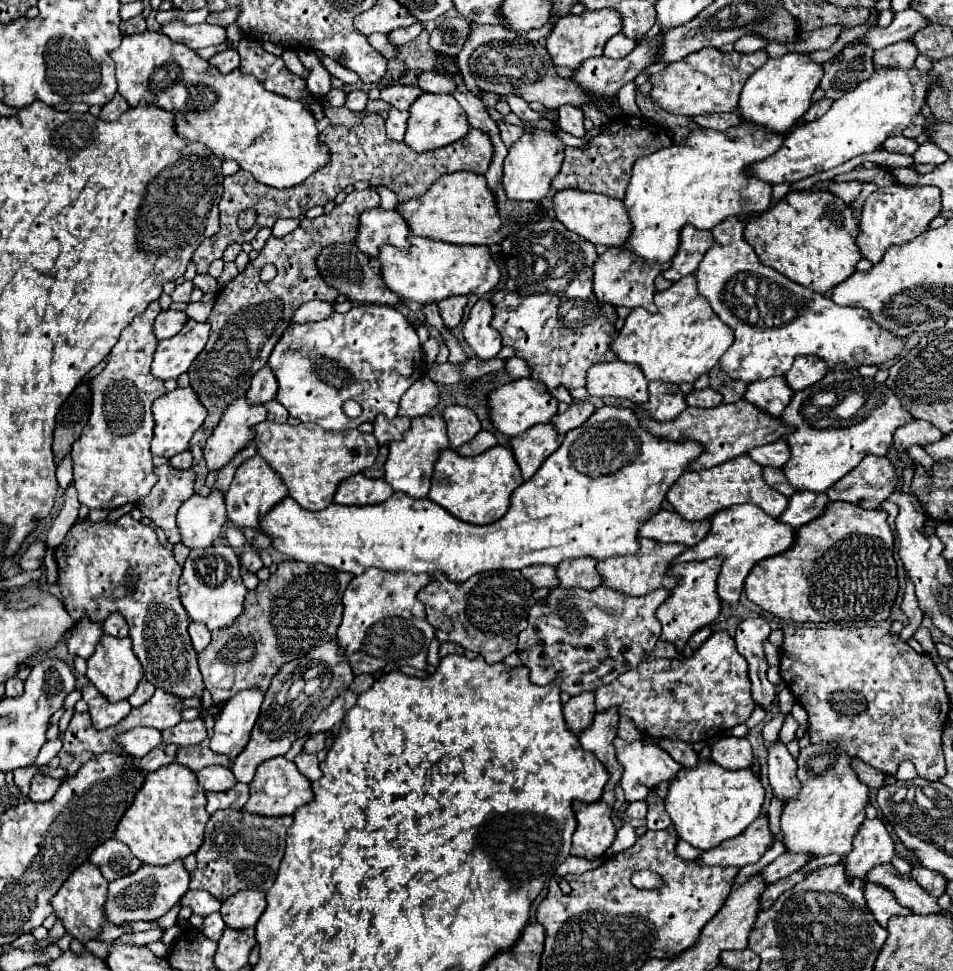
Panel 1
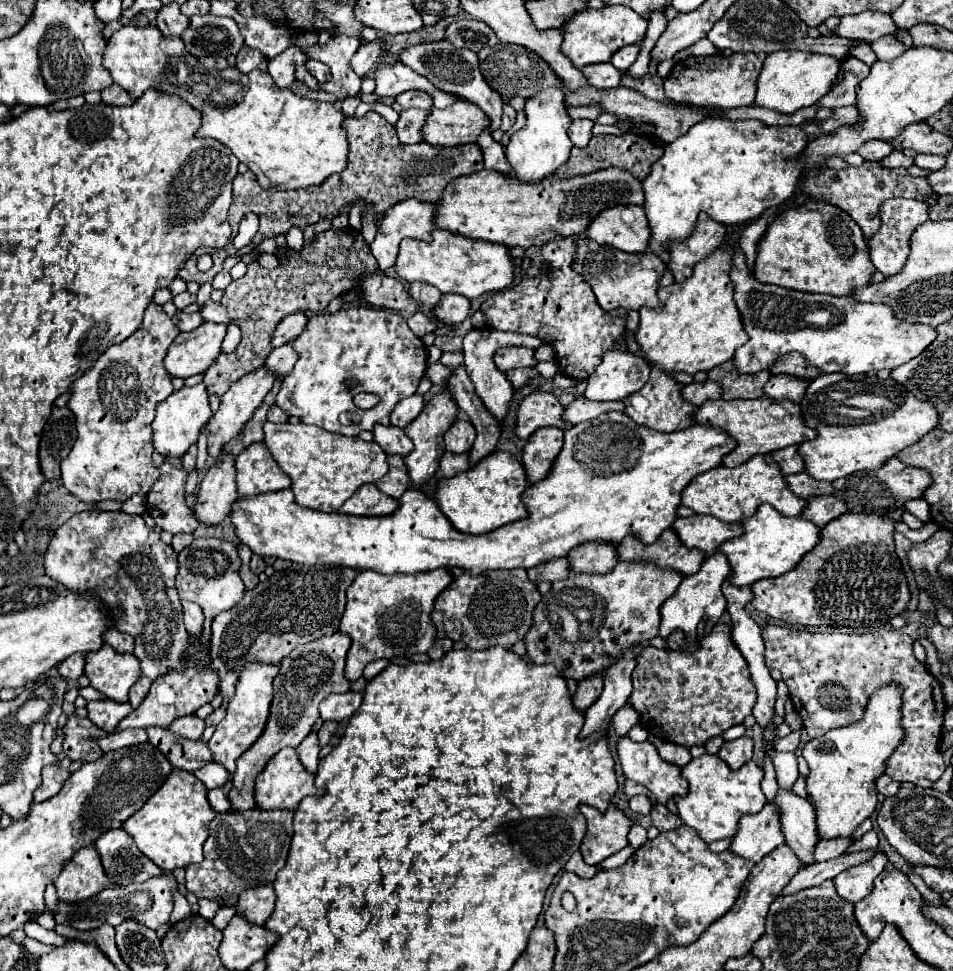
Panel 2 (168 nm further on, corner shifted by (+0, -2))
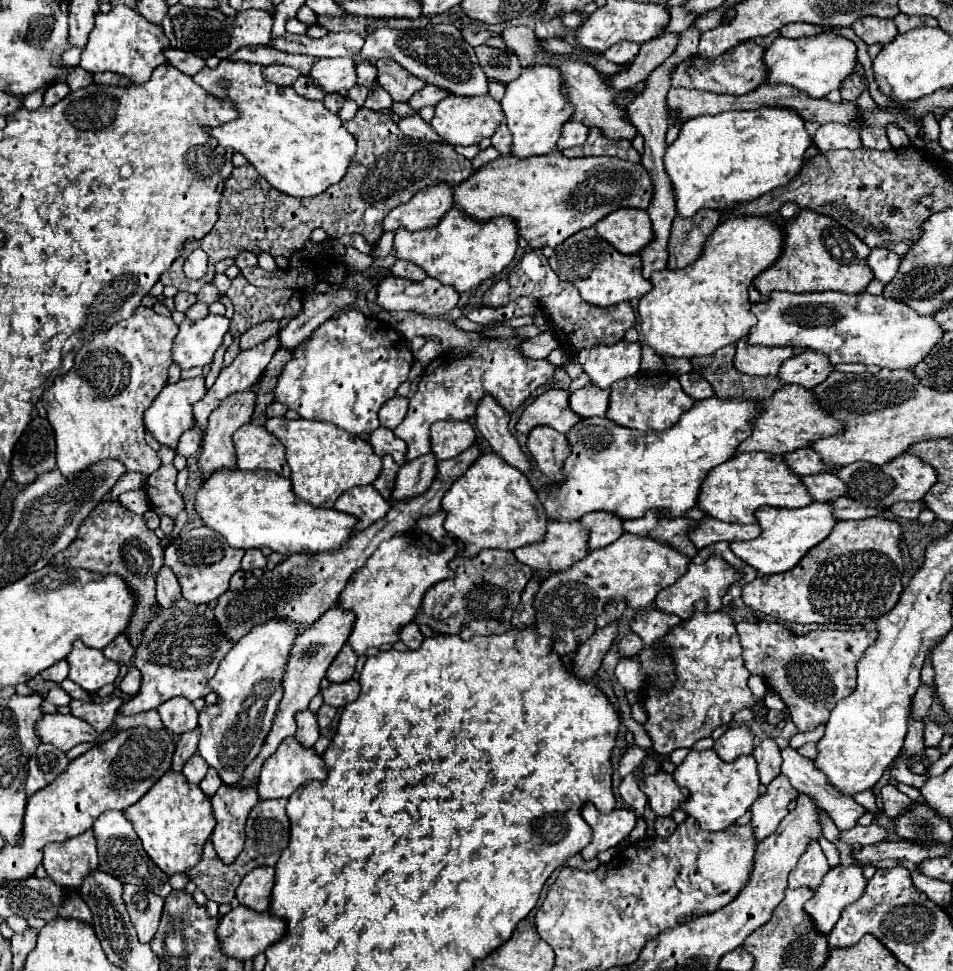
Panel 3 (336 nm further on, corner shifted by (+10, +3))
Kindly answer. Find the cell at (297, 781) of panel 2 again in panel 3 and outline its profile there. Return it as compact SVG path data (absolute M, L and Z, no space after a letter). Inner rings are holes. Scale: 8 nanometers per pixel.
M284 738L284 742L276 748L276 752L262 766L258 796L260 796L260 800L290 798L290 794L308 780L326 780L326 770L322 766L322 758L314 750L302 748L294 738Z

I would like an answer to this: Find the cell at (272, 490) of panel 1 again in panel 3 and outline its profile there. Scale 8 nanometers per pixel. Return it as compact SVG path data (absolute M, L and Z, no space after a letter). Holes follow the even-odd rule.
M246 424L234 434L236 464L240 470L272 470L284 474L286 460L282 444L264 428Z

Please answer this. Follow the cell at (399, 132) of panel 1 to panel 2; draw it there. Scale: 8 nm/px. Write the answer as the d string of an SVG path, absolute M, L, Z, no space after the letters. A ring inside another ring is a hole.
M406 109L400 113L400 119L396 123L398 139L400 143L422 143L422 127L424 119L428 119L428 109Z

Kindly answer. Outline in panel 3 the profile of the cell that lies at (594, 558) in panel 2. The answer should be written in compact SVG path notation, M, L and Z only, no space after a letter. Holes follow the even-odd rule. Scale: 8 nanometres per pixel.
M586 514L580 522L588 530L588 550L604 548L622 534L622 520L612 514Z

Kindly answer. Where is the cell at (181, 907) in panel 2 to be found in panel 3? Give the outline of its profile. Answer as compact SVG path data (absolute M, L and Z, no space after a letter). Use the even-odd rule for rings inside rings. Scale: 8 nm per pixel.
M106 812L102 814L102 818L98 818L98 822L94 822L94 836L98 842L98 858L100 864L98 868L114 878L118 878L122 884L130 882L130 884L140 884L144 888L148 888L154 894L160 894L162 898L166 898L172 892L172 886L168 882L168 874L164 874L152 860L150 856L144 852L138 836L134 834L132 824L124 818L124 812Z

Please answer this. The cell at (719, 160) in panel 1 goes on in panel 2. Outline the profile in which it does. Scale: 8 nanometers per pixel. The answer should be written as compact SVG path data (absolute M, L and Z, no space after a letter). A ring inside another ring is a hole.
M704 119L686 135L668 143L664 155L642 181L646 217L650 221L650 249L660 255L664 243L686 239L698 213L708 213L722 225L738 225L758 219L766 209L794 195L804 171L802 153L808 135L802 127L770 127L754 119Z

